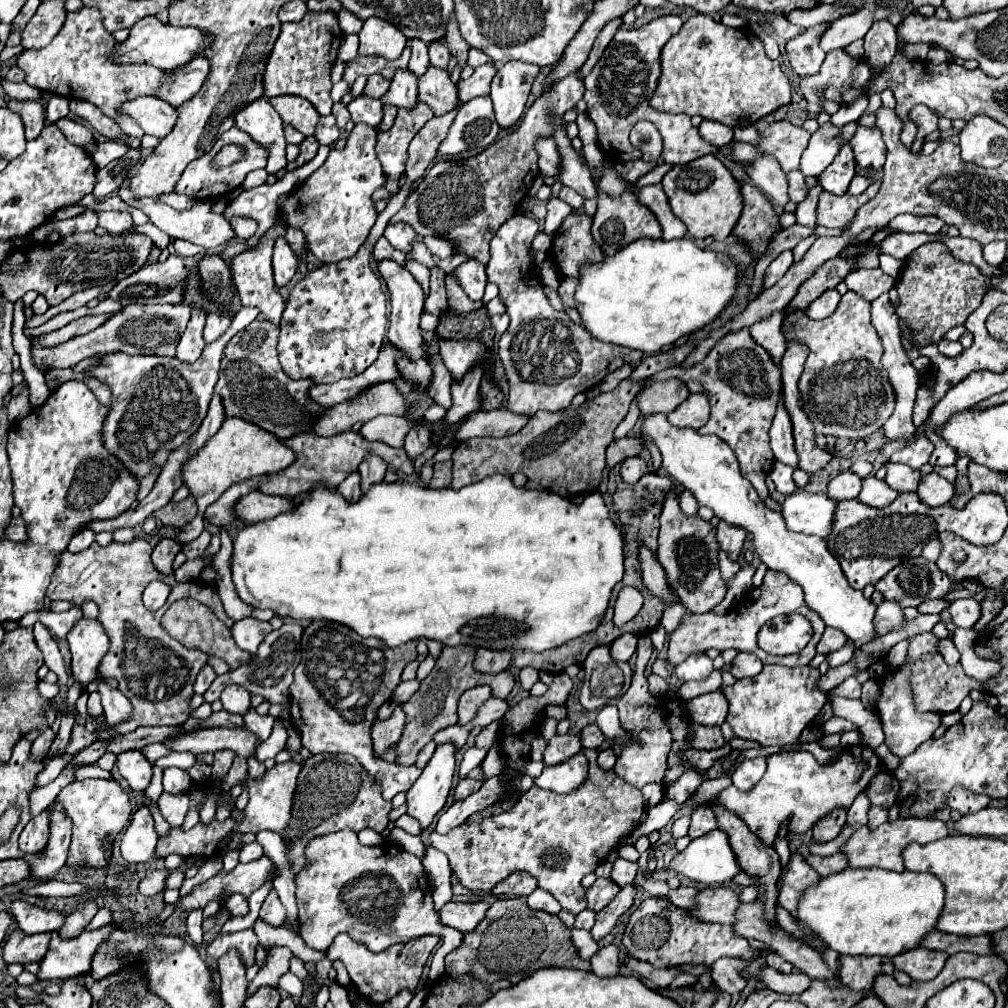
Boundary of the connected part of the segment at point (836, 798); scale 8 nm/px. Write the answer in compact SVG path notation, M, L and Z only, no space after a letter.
M867 745L843 749L839 759L829 767L821 767L809 751L781 751L767 757L767 771L753 789L741 793L737 787L727 787L719 793L715 803L743 819L751 833L769 847L785 819L789 819L791 833L803 835L835 807L849 807L857 793L865 791L879 771L883 771L883 763Z

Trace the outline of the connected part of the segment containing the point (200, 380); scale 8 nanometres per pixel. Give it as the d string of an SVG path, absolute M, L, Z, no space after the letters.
M253 307L239 309L229 329L219 339L209 343L195 363L183 363L175 357L129 357L125 353L109 353L101 357L99 367L87 369L89 375L107 383L113 393L113 407L103 429L105 447L117 455L137 479L149 475L155 463L163 465L169 453L197 431L213 397L225 343L229 343L237 331L255 321L257 315L259 311Z

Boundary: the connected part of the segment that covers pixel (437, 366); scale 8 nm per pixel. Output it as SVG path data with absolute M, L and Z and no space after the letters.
M433 330L422 331L422 337L431 345L430 353L433 376L427 394L436 404L449 410L452 406L451 386L453 379L439 356L437 344L439 336L436 330Z

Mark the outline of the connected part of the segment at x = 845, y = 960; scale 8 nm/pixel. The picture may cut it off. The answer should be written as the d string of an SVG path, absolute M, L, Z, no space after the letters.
M841 955L841 981L855 991L873 991L873 979L881 973L893 973L891 959L881 957L849 957Z

